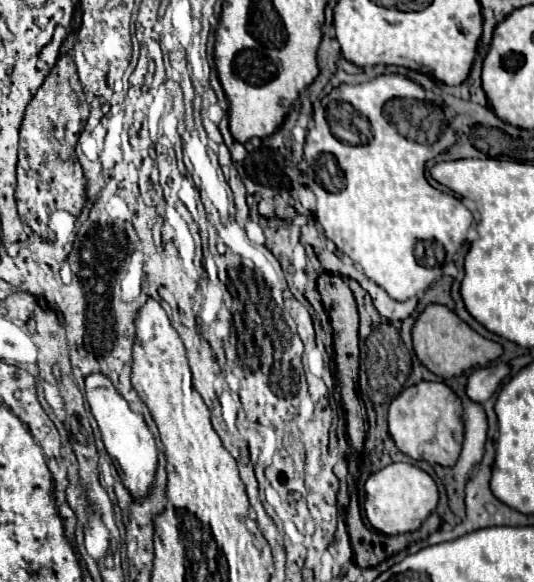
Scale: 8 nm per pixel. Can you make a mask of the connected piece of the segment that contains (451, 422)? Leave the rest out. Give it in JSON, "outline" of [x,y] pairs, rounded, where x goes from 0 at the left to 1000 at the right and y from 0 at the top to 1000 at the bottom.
{"outline":[[[785,656],[755,670],[728,698],[728,742],[743,770],[773,790],[852,801],[867,763],[867,698],[860,680],[830,656]]]}

